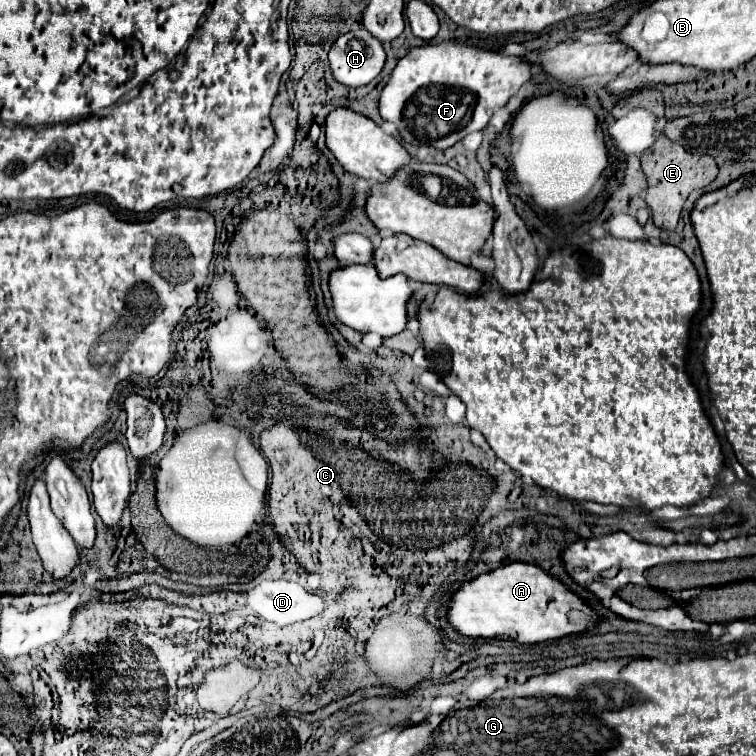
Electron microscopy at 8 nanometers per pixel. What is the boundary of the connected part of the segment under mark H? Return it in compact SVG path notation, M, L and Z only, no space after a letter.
M366 29L340 35L328 53L334 79L348 87L368 85L382 71L384 61L382 43L370 37Z

